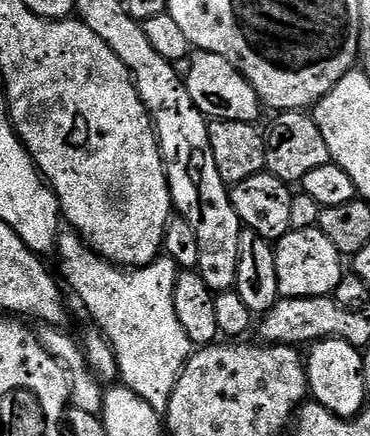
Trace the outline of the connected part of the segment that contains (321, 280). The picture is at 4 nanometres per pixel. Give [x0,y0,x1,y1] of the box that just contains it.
[274,228,344,298]

